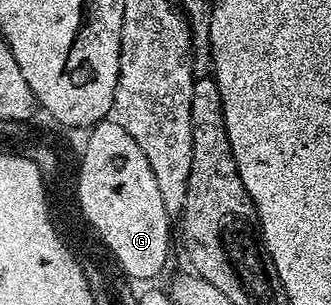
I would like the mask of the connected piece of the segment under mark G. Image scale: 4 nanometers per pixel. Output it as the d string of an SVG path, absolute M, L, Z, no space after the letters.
M113 119L99 121L89 130L90 138L86 141L86 150L82 153L82 163L77 170L80 181L80 204L86 205L89 221L102 229L102 237L110 241L112 251L118 253L122 265L126 265L126 276L135 282L146 281L154 277L166 265L166 256L170 253L170 225L172 218L164 211L164 203L160 196L160 187L156 183L156 175L152 175L152 167L148 163L148 155L140 151L136 139L120 127Z

